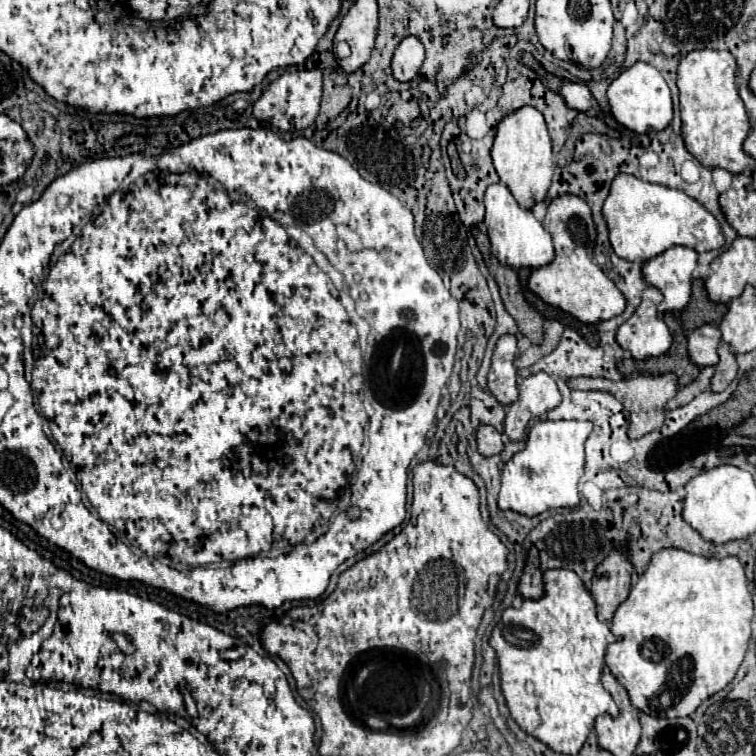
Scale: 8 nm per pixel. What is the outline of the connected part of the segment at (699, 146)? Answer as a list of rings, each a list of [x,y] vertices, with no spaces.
[[[691,51],[677,69],[681,101],[681,131],[687,151],[705,167],[721,167],[731,173],[753,171],[755,161],[743,151],[743,139],[751,131],[749,115],[735,87],[737,63],[729,51]]]

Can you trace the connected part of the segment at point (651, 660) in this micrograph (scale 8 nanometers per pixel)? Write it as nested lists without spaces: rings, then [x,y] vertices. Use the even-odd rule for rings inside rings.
[[[665,549],[665,551],[659,551],[657,555],[653,555],[647,571],[641,575],[637,585],[631,587],[631,593],[625,599],[625,603],[621,603],[621,607],[615,611],[615,617],[611,621],[611,631],[615,637],[619,637],[619,641],[615,641],[607,647],[605,663],[609,665],[615,679],[627,689],[633,707],[637,707],[639,711],[653,715],[653,717],[669,717],[669,719],[689,717],[703,701],[707,701],[711,695],[719,693],[721,689],[725,689],[733,681],[733,677],[735,677],[735,673],[737,673],[737,669],[745,657],[747,643],[751,637],[751,617],[753,617],[753,601],[751,601],[751,593],[747,589],[747,577],[745,577],[743,565],[739,563],[737,557],[725,557],[719,561],[715,557],[709,559],[709,557],[693,555],[693,553],[687,553],[681,549]]]

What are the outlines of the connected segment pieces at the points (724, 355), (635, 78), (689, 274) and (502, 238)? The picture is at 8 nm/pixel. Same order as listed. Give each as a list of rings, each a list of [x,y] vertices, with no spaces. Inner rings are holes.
[[[723,343],[719,349],[719,363],[715,365],[715,375],[711,379],[711,391],[719,393],[719,391],[725,391],[729,387],[729,383],[735,379],[735,373],[737,373],[737,363],[735,363],[735,355],[731,353],[729,345]]]
[[[637,61],[633,67],[625,69],[617,79],[613,79],[613,83],[607,89],[607,99],[609,99],[615,121],[635,133],[661,131],[673,119],[671,93],[663,75],[653,65],[643,61]]]
[[[671,247],[643,263],[641,271],[645,281],[663,293],[663,301],[659,305],[661,313],[679,311],[689,303],[695,267],[697,253],[689,247]]]
[[[503,183],[489,185],[485,191],[485,227],[491,239],[491,253],[509,267],[543,267],[553,259],[553,241],[529,209],[521,209]]]

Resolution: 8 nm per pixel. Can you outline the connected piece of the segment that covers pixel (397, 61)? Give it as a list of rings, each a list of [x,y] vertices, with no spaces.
[[[405,37],[399,47],[395,49],[395,55],[393,55],[393,61],[391,61],[391,69],[393,69],[393,77],[397,81],[411,81],[421,63],[425,59],[425,49],[423,49],[423,43],[417,39],[417,37]]]

